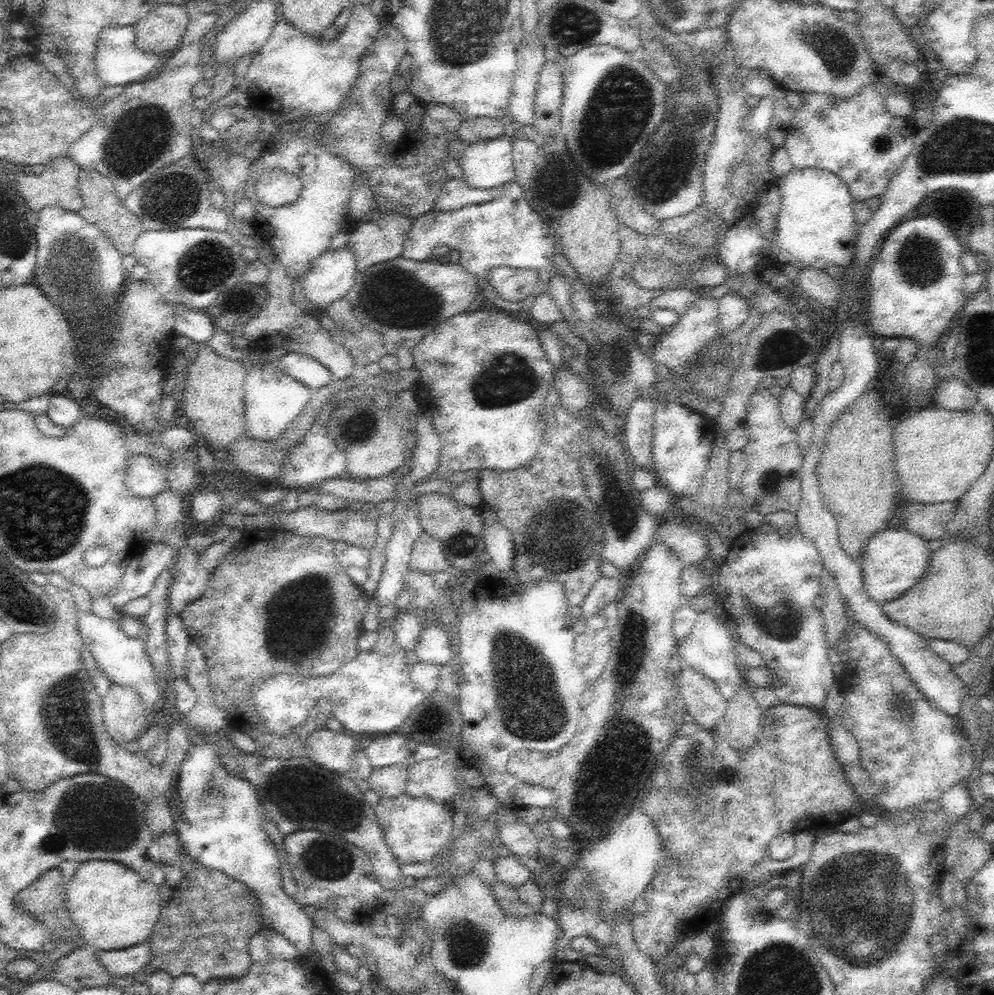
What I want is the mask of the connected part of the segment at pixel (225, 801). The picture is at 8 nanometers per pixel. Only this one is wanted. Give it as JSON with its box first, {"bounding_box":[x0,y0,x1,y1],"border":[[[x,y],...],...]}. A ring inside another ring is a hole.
{"bounding_box":[166,745,314,956],"border":[[[207,745],[190,748],[180,766],[176,768],[176,774],[166,793],[173,813],[173,829],[176,830],[179,843],[186,853],[202,866],[216,868],[230,878],[244,883],[260,902],[261,925],[274,929],[296,947],[300,956],[307,956],[312,948],[311,930],[314,923],[312,918],[302,911],[303,907],[282,889],[280,878],[282,858],[278,856],[278,849],[274,847],[274,843],[262,827],[266,813],[260,806],[255,788],[246,780],[232,776],[220,762],[216,749]]]}

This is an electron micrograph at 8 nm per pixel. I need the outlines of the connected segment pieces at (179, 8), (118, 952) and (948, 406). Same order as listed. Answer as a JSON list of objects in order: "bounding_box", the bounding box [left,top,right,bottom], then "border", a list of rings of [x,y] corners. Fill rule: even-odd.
[{"bounding_box":[135,4,189,57],"border":[[[160,4],[136,24],[135,45],[147,54],[166,57],[180,45],[182,35],[189,23],[185,5]]]},{"bounding_box":[93,939,151,976],"border":[[[149,939],[144,940],[136,946],[125,949],[93,949],[98,960],[102,962],[102,967],[111,975],[138,976],[136,972],[142,970],[149,962],[151,946]]]},{"bounding_box":[934,380,977,410],"border":[[[942,380],[938,383],[938,390],[934,389],[936,394],[936,404],[946,410],[970,410],[977,404],[974,390],[970,390],[965,382],[961,380]]]}]

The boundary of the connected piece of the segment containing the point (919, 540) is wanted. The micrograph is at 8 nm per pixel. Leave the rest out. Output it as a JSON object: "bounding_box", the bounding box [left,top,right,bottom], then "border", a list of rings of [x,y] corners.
{"bounding_box":[862,528,932,604],"border":[[[885,528],[868,540],[862,556],[862,578],[864,590],[869,598],[878,604],[894,600],[910,590],[926,574],[932,550],[926,540],[909,530]]]}

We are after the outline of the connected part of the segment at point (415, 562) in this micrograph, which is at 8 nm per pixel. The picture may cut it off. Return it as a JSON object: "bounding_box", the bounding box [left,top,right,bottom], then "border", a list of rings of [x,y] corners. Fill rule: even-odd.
{"bounding_box":[409,532,457,574],"border":[[[425,532],[416,540],[409,563],[411,570],[424,574],[457,573],[454,565],[444,556],[441,542]]]}

